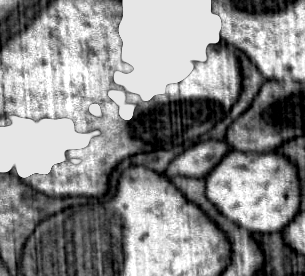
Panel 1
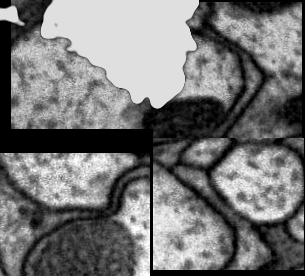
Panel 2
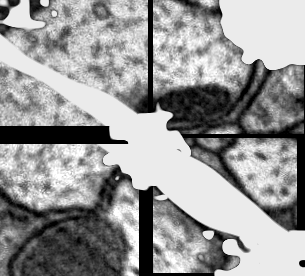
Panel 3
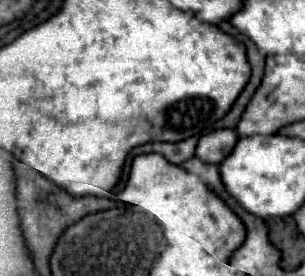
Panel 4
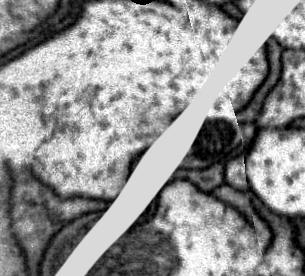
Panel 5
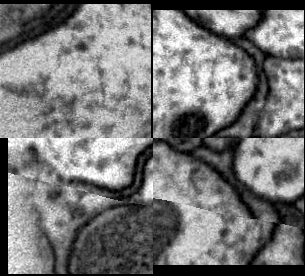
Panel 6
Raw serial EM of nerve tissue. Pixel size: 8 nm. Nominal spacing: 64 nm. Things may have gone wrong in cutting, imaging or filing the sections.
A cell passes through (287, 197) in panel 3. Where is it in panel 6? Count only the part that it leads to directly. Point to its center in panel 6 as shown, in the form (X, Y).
(279, 161)

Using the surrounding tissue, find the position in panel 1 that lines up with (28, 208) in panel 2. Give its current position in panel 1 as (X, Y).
(31, 194)

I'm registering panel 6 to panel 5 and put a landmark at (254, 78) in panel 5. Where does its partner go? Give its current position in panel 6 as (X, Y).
(237, 93)

